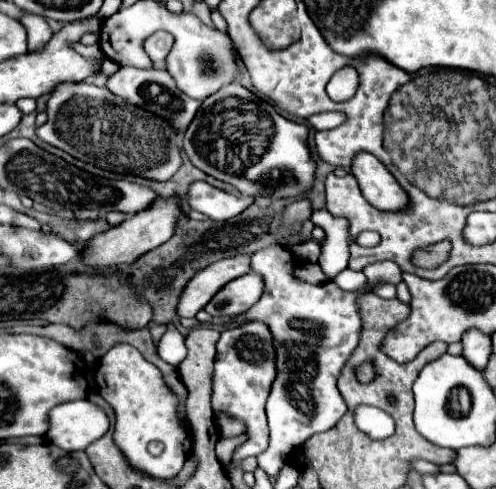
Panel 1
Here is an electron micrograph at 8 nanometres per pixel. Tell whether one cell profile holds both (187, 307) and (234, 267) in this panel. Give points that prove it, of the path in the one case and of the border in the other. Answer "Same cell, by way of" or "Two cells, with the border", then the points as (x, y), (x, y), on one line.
Same cell, by way of (208, 284)

